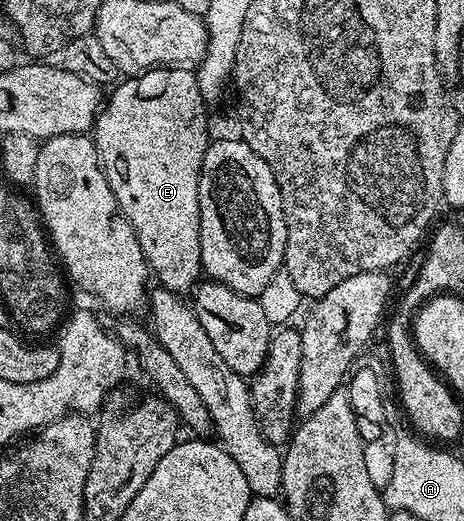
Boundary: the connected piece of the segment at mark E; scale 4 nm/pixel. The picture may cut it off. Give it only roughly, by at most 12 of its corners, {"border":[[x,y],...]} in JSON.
{"border":[[192,69],[126,77],[91,131],[101,170],[174,293],[203,274],[211,135]]}

